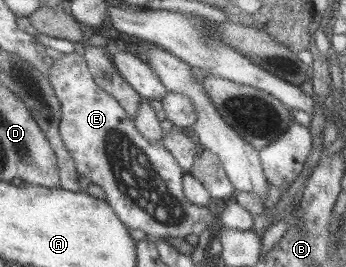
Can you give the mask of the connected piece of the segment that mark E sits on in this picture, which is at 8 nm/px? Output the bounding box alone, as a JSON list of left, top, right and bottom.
[48,52,222,241]

